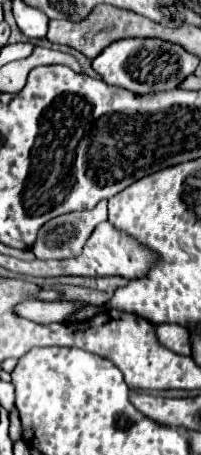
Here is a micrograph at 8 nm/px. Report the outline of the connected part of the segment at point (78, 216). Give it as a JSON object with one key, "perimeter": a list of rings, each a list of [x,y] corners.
{"perimeter":[[[101,200],[93,210],[57,216],[39,230],[37,242],[31,250],[39,260],[65,260],[79,256],[95,226],[105,220],[107,200]]]}

